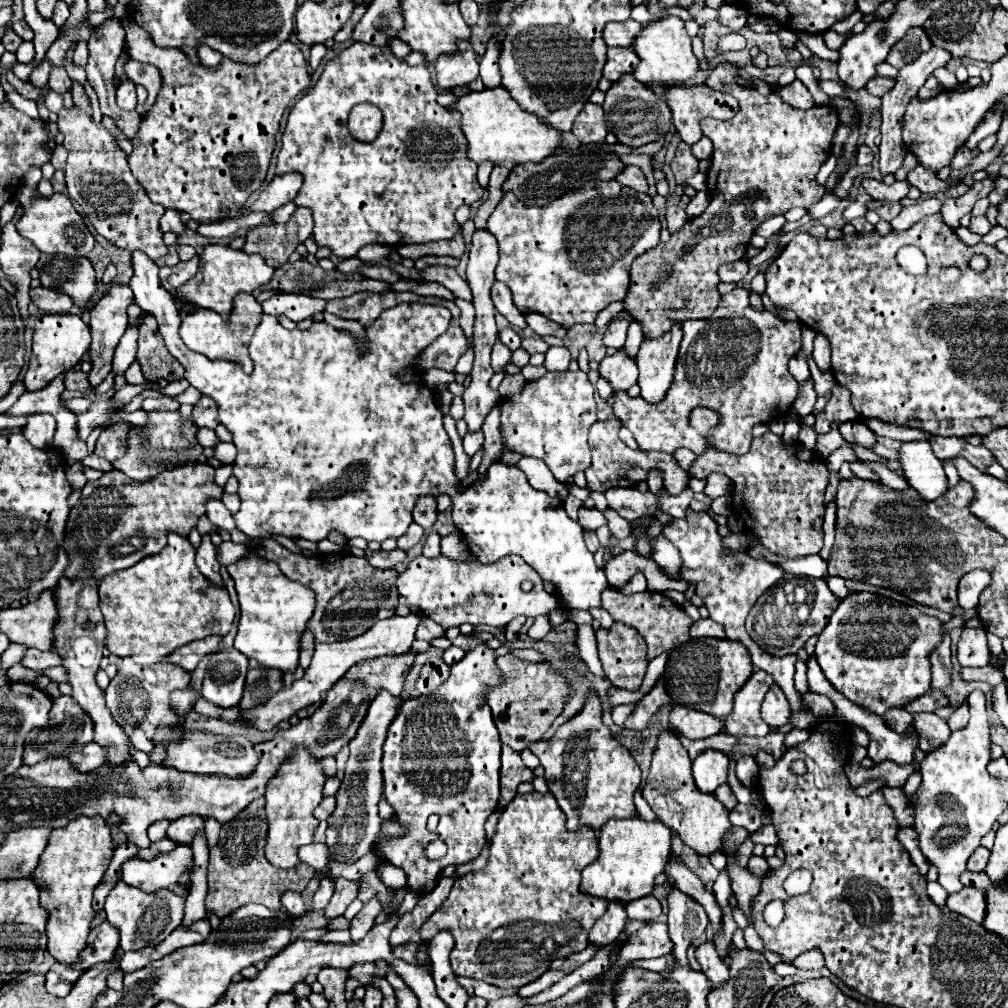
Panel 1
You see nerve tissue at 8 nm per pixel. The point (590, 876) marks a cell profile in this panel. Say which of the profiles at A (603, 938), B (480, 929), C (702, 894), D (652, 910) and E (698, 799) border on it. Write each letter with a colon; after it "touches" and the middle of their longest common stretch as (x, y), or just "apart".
A: touches (616, 903)
B: touches (585, 867)
C: touches (667, 863)
D: touches (638, 898)
E: touches (664, 824)

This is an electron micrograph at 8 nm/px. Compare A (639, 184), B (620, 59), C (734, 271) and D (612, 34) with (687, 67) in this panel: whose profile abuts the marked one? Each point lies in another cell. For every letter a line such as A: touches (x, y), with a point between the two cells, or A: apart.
A: apart
B: touches (636, 57)
C: apart
D: touches (635, 35)

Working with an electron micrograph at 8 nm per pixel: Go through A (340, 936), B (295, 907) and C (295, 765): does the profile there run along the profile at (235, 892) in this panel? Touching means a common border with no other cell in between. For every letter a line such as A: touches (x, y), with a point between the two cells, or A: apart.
A: apart
B: touches (284, 892)
C: touches (267, 839)

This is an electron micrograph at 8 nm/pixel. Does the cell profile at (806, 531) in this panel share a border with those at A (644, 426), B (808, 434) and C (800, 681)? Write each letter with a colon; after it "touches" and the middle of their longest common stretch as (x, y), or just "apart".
A: touches (725, 451)
B: touches (805, 446)
C: apart

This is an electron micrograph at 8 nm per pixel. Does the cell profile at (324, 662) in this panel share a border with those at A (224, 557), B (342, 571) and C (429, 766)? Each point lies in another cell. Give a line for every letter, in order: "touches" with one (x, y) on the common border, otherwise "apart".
A: apart
B: touches (356, 636)
C: apart

